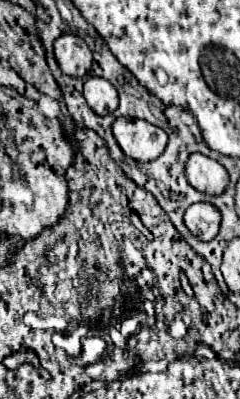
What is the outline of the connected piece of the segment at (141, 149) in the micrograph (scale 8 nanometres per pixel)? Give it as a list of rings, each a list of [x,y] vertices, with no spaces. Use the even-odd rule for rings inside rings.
[[[118,118],[112,126],[114,138],[122,152],[136,162],[156,160],[166,148],[166,132],[158,130],[158,126],[150,126],[150,122]]]

